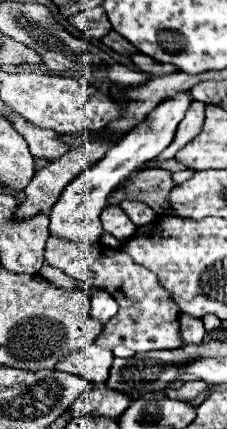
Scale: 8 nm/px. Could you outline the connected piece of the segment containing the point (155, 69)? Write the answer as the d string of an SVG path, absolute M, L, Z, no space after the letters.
M140 52L130 54L130 60L132 60L132 64L134 64L138 70L148 72L148 74L152 74L152 76L162 76L162 74L168 74L168 72L174 72L174 70L176 70L176 68L170 66L170 64L158 64L154 58L150 58L150 56L146 56L146 54L140 54Z

